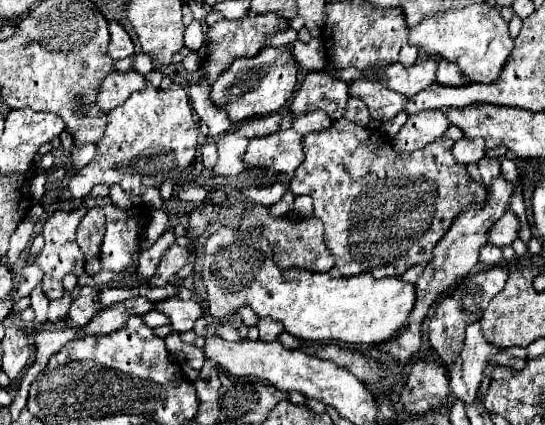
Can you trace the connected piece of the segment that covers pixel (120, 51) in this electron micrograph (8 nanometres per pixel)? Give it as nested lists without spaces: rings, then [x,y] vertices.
[[[117,22],[109,24],[109,34],[111,34],[111,44],[109,44],[109,56],[113,56],[115,60],[127,58],[131,54],[135,54],[133,48],[133,40],[131,36],[125,32],[125,28]]]

